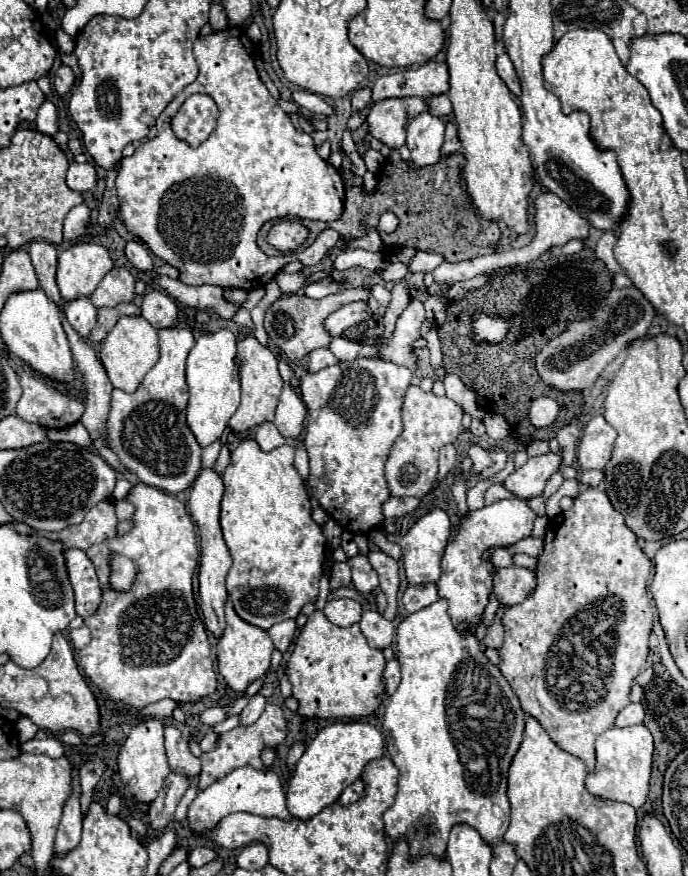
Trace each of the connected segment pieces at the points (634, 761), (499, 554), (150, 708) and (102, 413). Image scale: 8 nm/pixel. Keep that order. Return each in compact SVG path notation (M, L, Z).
M645 724L609 728L597 738L595 750L597 750L597 772L587 776L585 780L587 790L607 800L627 802L639 810L649 794L649 778L651 778L653 750L655 750L651 732L645 728Z
M491 548L489 550L489 562L493 566L513 566L513 560L511 560L511 554L505 550L505 548Z
M163 699L144 707L140 713L148 717L166 718L170 717L173 710L178 706L179 704L171 699Z
M63 316L63 330L69 338L71 352L75 358L75 364L83 376L85 388L87 388L87 406L85 414L81 416L81 424L89 430L91 438L107 438L107 414L109 414L109 400L111 400L111 382L107 378L107 372L103 370L103 364L99 362L93 346L89 346L65 320Z

